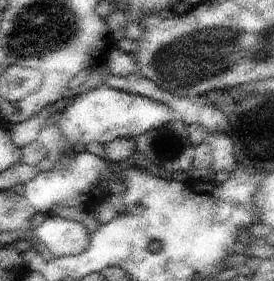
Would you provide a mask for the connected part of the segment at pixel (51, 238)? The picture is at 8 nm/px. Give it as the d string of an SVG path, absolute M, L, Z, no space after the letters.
M49 214L36 228L35 236L56 257L82 254L88 250L92 235L80 222Z

